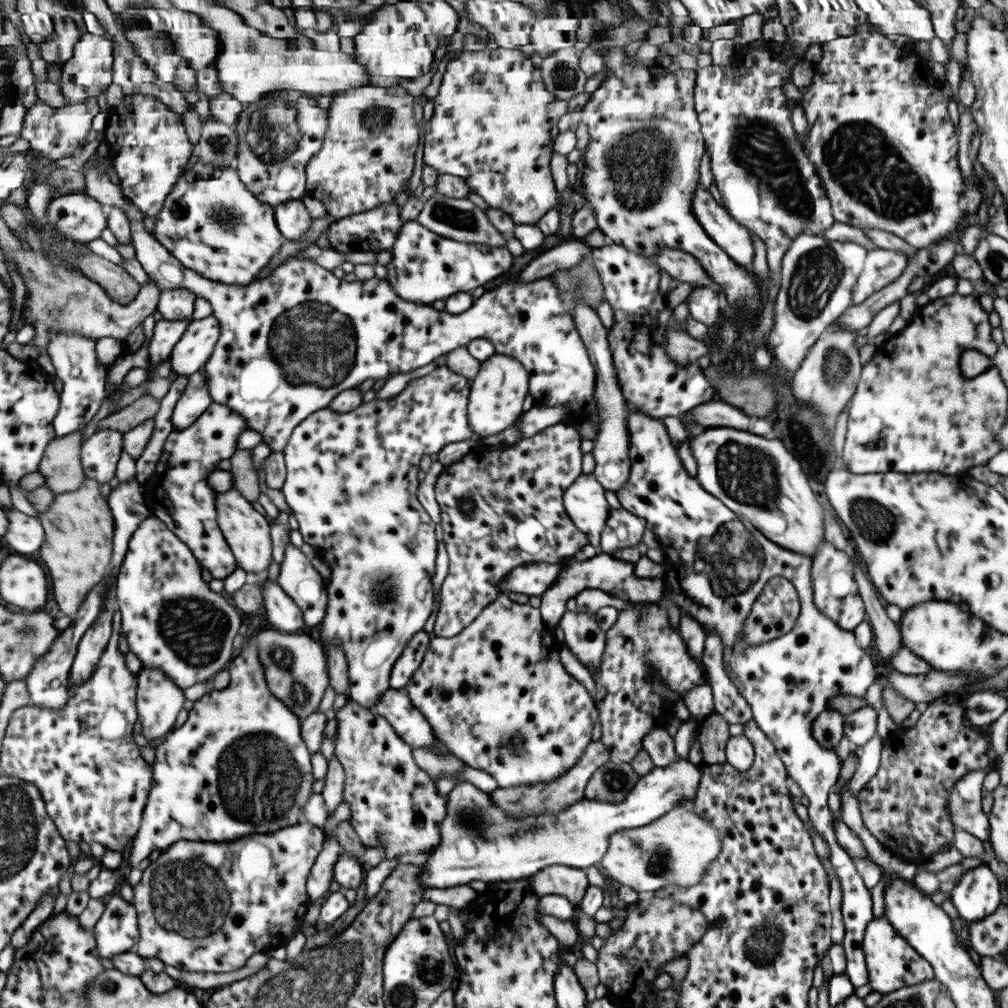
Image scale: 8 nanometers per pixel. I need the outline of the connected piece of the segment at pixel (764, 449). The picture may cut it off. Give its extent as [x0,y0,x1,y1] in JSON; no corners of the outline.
[686,427,824,558]

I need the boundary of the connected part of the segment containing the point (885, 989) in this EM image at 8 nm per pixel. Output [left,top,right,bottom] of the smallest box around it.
[861,915,934,995]

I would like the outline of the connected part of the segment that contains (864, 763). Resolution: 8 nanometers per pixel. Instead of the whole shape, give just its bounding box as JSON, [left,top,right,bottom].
[847,734,884,798]

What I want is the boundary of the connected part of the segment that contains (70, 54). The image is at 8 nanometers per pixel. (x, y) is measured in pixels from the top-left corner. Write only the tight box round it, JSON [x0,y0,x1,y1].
[38,8,87,68]

